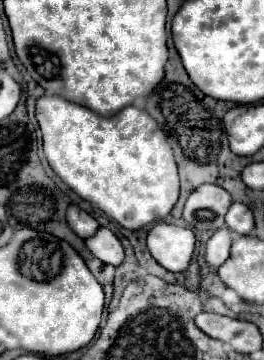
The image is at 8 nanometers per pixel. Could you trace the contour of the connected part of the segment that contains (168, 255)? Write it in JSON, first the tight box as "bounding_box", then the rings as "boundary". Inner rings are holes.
{"bounding_box":[147,222,195,272],"boundary":[[[159,222],[147,234],[147,248],[163,268],[183,272],[193,256],[195,234],[189,228]]]}

